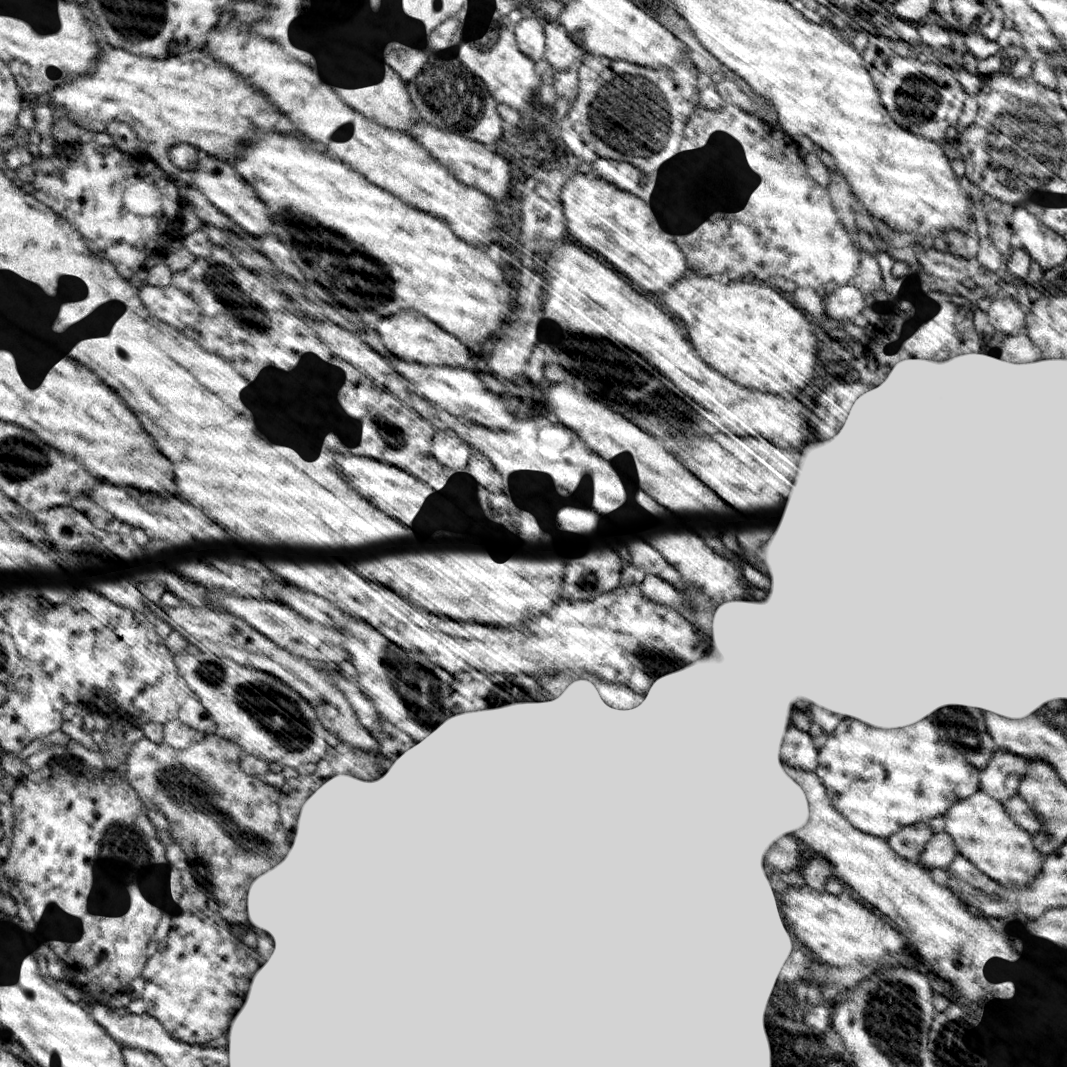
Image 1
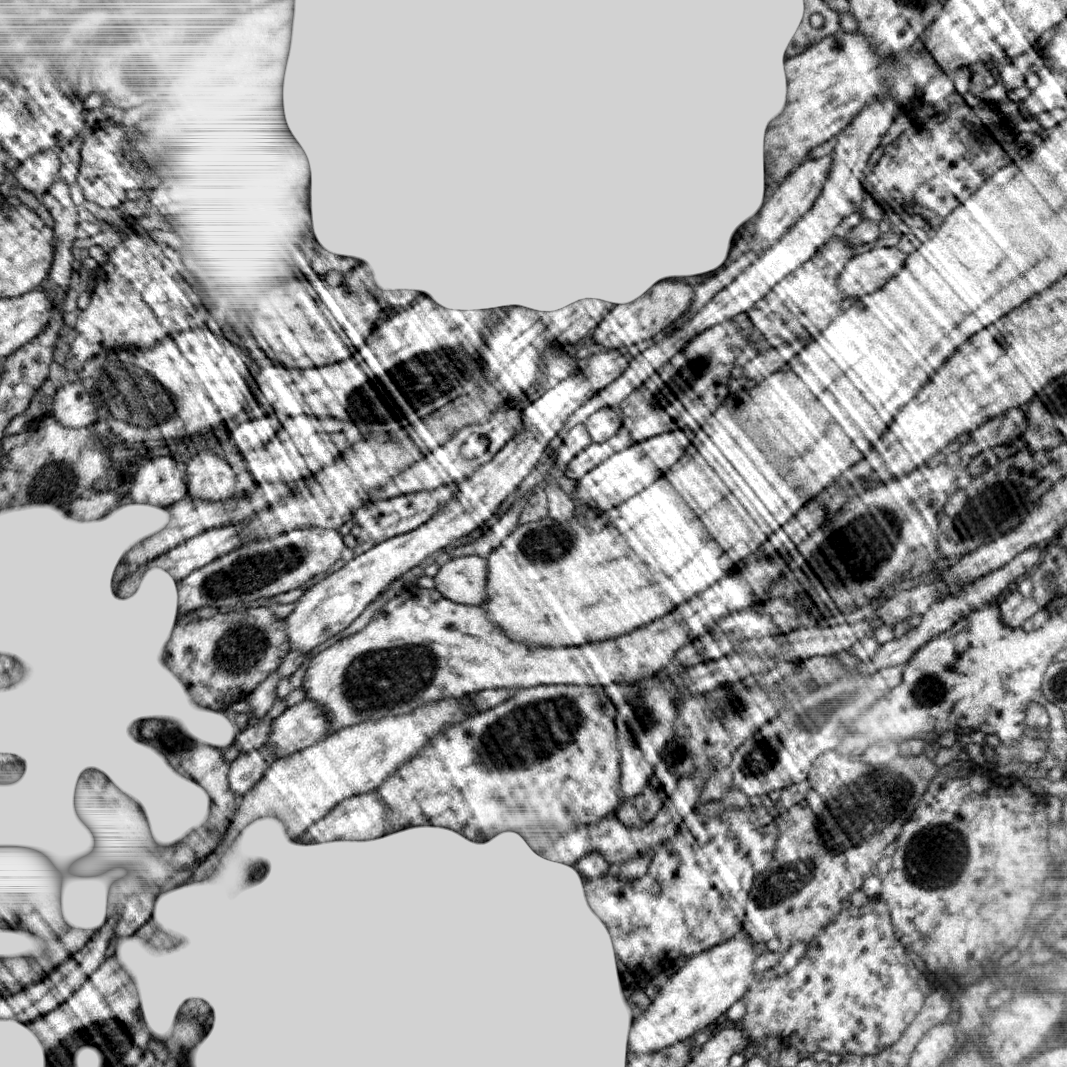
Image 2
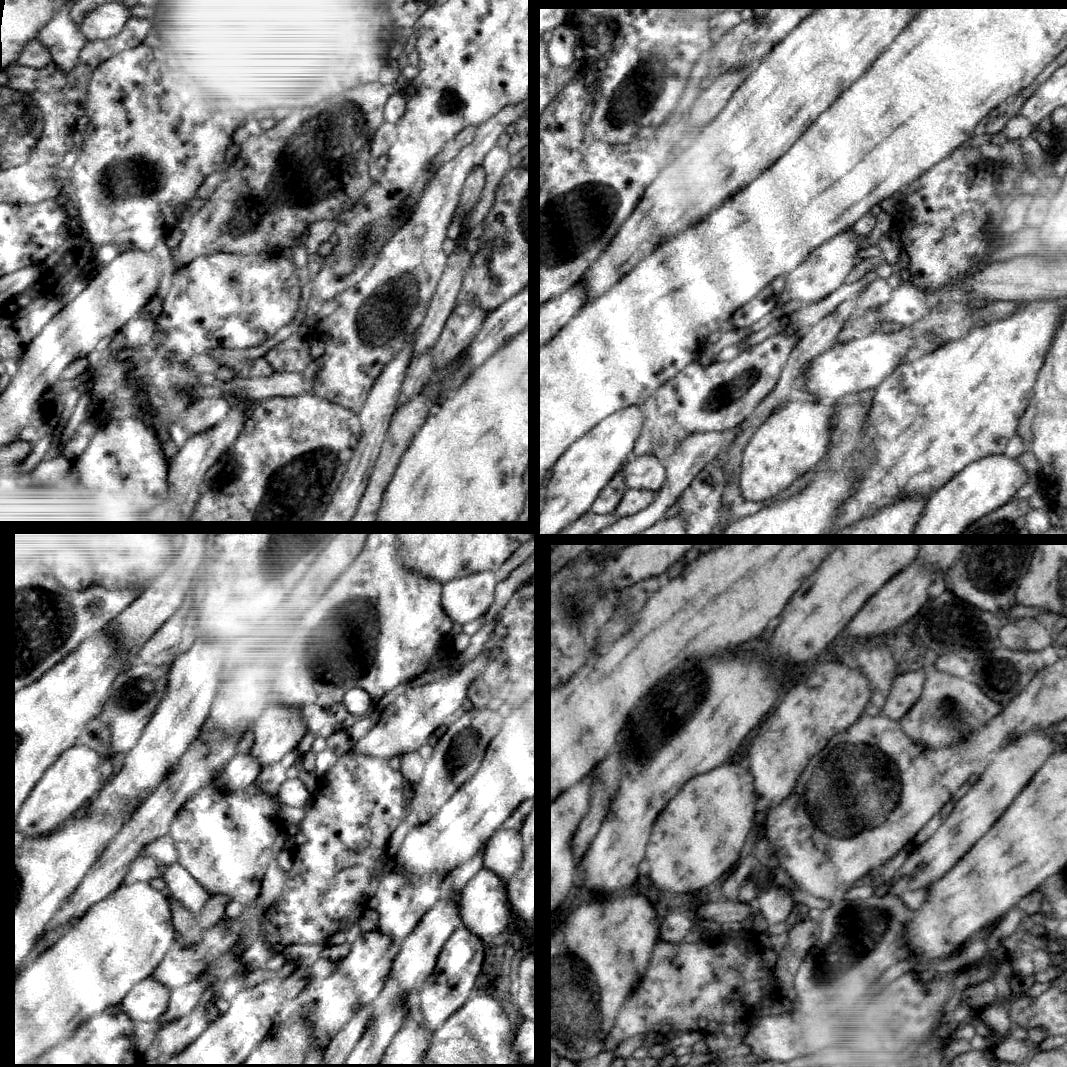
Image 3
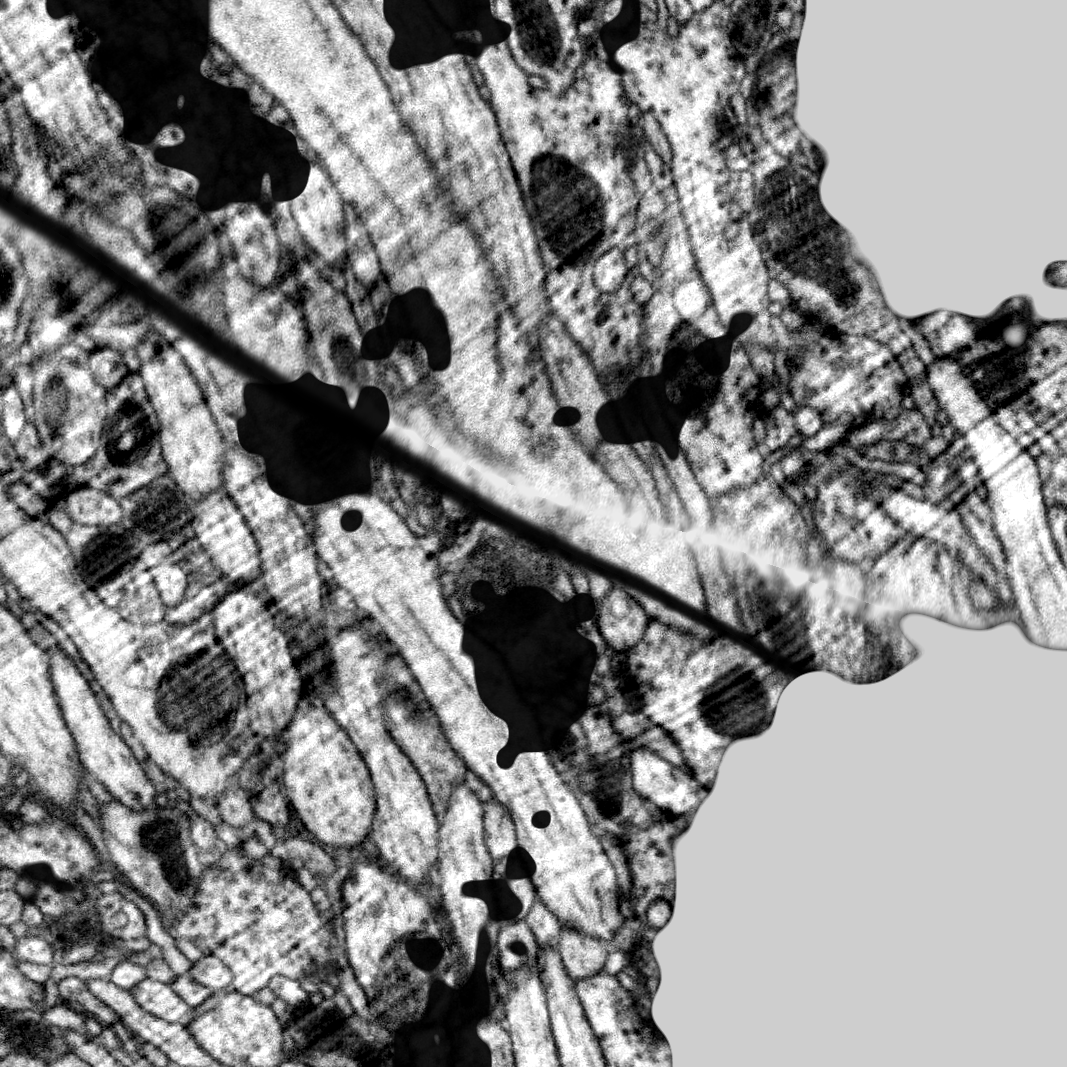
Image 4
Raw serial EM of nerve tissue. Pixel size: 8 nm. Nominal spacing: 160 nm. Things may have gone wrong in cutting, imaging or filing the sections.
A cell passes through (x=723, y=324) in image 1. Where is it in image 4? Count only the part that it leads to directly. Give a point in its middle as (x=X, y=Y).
(x=331, y=786)

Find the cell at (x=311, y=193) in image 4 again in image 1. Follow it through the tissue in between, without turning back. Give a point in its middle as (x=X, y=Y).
(x=171, y=305)

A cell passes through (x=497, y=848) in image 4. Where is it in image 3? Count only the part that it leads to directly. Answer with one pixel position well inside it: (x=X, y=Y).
(x=501, y=853)

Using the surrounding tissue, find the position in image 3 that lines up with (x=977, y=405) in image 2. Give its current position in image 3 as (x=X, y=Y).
(x=720, y=136)

